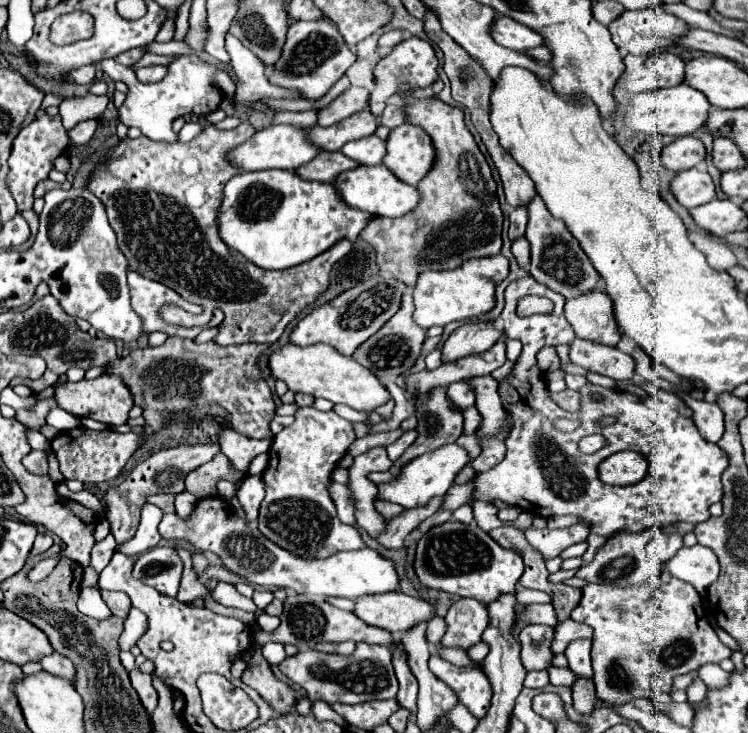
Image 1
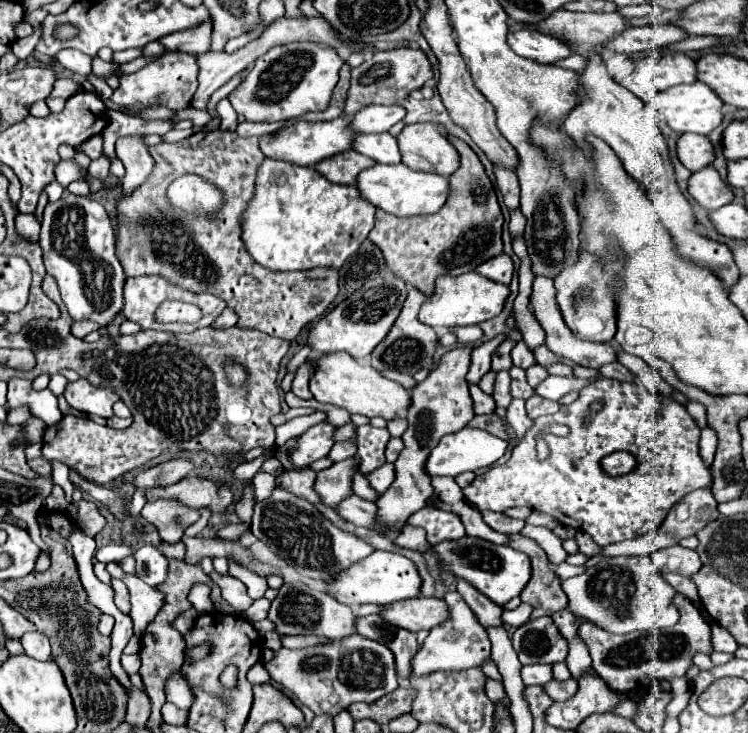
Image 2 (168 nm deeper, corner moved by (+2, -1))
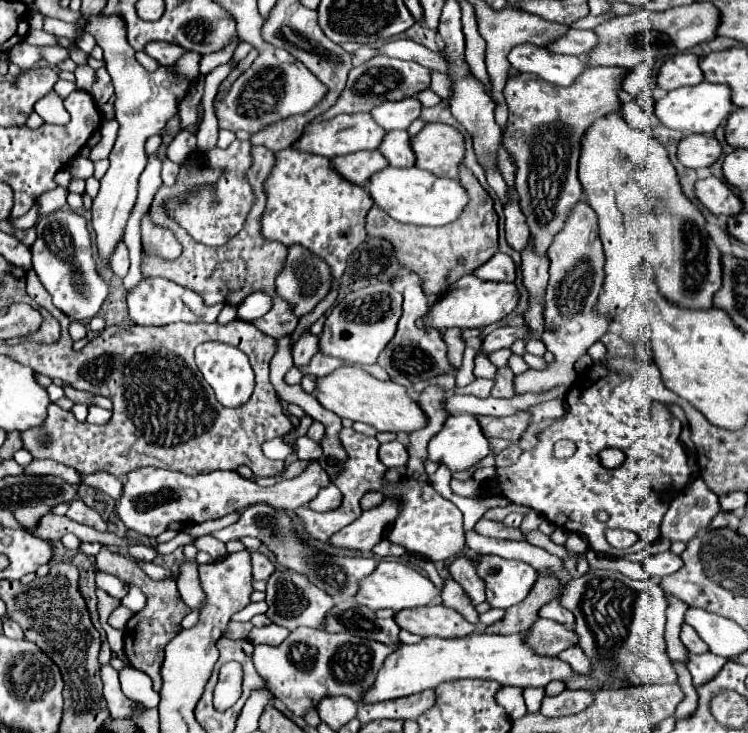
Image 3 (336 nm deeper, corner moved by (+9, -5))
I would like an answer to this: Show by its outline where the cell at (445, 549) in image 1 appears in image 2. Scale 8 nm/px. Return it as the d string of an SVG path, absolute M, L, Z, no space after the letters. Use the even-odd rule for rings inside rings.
M461 537L457 541L441 541L431 547L439 559L439 569L457 579L467 581L485 597L489 597L497 605L505 605L509 599L517 597L531 577L529 557L521 551L513 551L505 545L495 545L479 537Z

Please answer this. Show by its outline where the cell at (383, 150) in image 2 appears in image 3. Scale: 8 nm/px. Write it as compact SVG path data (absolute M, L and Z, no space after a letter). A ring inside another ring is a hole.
M390 131L382 139L382 145L378 147L380 153L388 159L392 167L412 167L416 163L416 155L410 145L408 131Z

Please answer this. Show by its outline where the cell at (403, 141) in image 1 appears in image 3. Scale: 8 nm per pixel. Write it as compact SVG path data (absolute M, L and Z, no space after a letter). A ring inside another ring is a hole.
M428 123L416 137L412 137L416 153L416 167L426 169L438 177L458 179L464 161L464 135L444 123Z

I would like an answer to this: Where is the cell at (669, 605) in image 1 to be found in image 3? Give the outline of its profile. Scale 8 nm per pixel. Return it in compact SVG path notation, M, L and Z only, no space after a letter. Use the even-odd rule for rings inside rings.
M576 645L574 649L566 649L564 653L558 655L562 661L566 661L574 673L580 673L580 675L586 675L590 673L590 661L588 657L582 653L582 649Z

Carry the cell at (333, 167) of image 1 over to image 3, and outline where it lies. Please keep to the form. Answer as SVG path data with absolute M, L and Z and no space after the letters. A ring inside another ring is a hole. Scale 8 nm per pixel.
M356 151L350 155L334 157L332 165L348 181L352 181L360 187L366 187L374 173L388 167L388 161L382 157L380 151Z

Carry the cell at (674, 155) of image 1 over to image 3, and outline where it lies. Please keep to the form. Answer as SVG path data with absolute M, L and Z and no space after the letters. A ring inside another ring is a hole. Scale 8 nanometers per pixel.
M698 133L698 135L686 135L678 143L678 159L682 165L690 169L710 167L718 161L722 155L722 147L714 135Z

